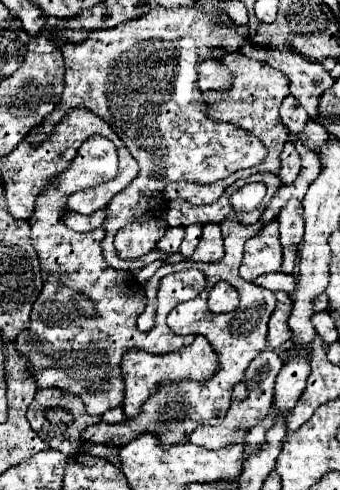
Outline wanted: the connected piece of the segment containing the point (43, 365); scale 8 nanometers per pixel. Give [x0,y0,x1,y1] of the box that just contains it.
[16,136,194,416]

